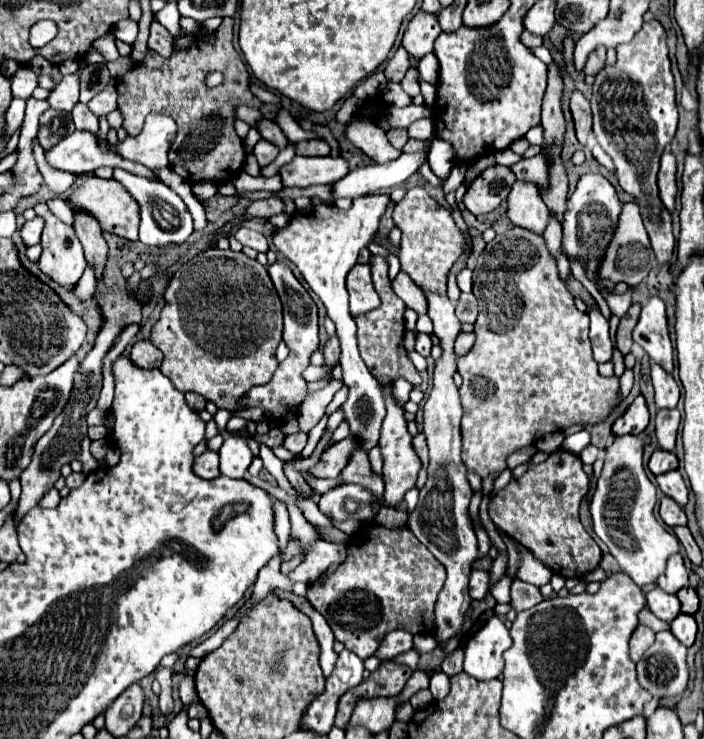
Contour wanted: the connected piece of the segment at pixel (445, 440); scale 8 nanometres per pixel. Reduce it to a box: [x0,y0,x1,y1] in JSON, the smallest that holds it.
[407,293,479,643]

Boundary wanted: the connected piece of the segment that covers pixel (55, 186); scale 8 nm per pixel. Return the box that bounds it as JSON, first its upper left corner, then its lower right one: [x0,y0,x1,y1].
[33,139,73,193]

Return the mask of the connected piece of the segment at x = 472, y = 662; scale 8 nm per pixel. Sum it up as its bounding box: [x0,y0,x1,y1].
[463,615,513,681]

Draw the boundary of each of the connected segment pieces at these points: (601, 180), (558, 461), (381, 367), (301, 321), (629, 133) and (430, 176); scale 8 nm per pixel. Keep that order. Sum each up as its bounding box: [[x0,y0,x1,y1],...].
[[563,175,621,295],[489,449,603,579],[355,255,421,387],[239,261,319,423],[591,19,677,265],[417,163,441,187]]

